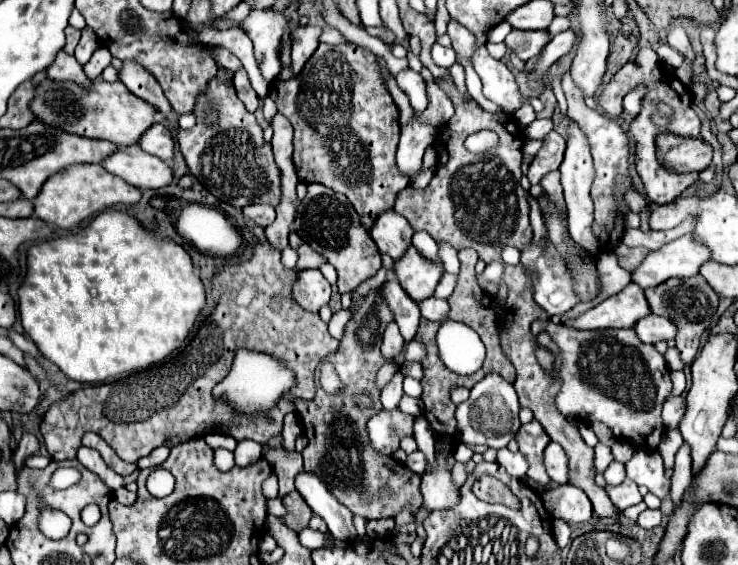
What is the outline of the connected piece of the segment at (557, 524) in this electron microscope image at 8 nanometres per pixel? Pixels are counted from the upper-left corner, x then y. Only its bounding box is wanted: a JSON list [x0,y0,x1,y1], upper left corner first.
[553,518,571,548]

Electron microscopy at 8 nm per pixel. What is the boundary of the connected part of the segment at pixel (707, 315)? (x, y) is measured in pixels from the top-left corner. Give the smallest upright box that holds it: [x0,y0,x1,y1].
[645,274,719,396]

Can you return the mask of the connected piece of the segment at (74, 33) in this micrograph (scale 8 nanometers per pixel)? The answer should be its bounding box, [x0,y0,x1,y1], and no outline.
[63,26,81,54]

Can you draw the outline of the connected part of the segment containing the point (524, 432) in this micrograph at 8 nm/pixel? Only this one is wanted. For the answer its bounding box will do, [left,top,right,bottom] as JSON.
[517,422,551,488]

